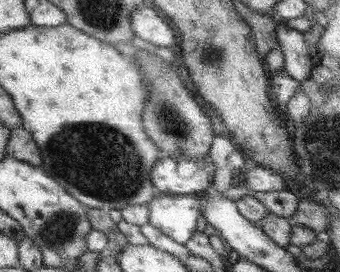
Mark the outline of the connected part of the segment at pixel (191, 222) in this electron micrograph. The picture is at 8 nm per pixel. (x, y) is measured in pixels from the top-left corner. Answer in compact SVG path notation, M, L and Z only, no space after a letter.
M161 193L147 204L150 223L177 243L187 244L196 235L202 216L202 203L197 194Z

